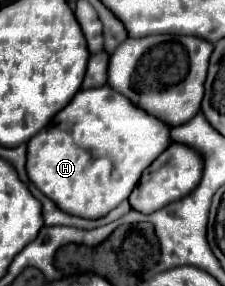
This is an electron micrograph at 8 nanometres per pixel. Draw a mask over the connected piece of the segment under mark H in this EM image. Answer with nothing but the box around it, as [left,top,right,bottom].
[27,86,171,218]

